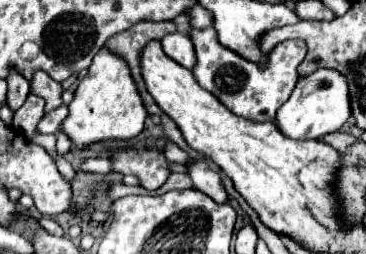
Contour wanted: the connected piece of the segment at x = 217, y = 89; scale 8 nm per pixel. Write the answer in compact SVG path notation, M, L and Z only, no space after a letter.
M188 28L188 32L196 48L196 66L192 68L196 82L204 90L212 92L230 112L256 122L262 122L262 120L274 122L276 110L290 98L300 78L298 66L306 56L306 44L302 40L280 42L278 46L274 46L272 52L266 52L264 64L258 64L252 60L244 60L244 56L220 44L214 28L206 28L206 30Z

